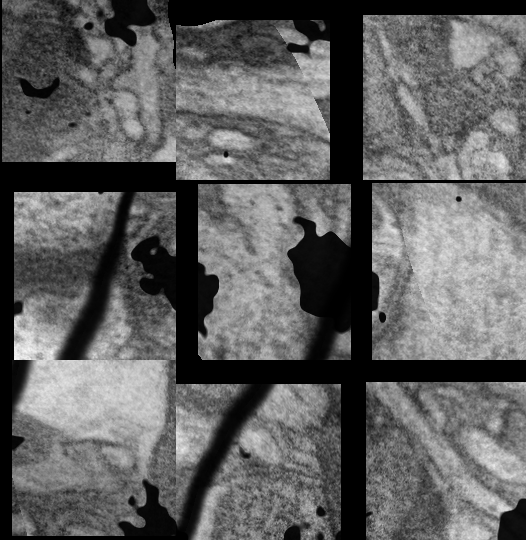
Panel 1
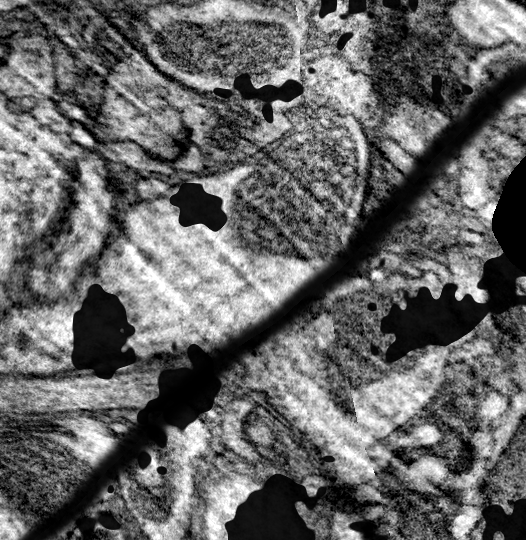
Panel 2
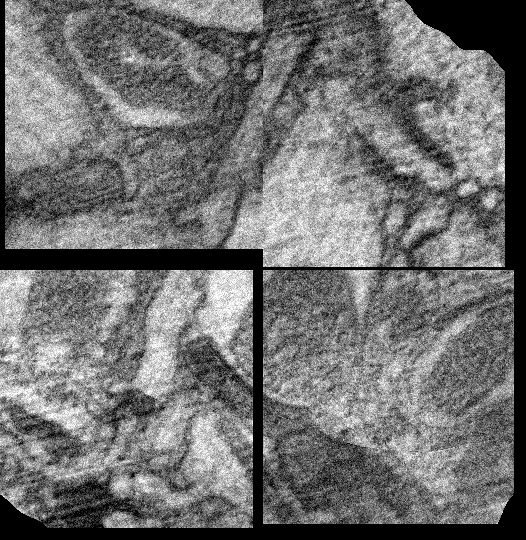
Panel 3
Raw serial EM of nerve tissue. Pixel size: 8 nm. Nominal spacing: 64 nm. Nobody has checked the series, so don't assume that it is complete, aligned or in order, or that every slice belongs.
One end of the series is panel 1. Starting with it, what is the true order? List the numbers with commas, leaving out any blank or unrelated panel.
1, 3, 2

